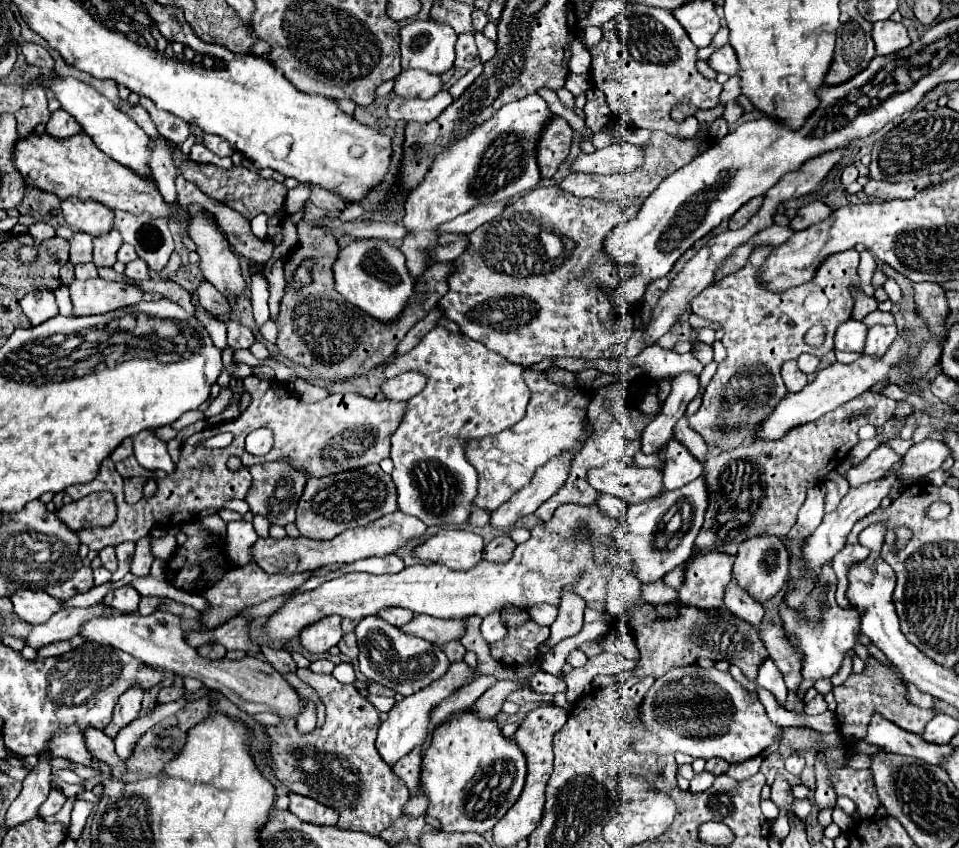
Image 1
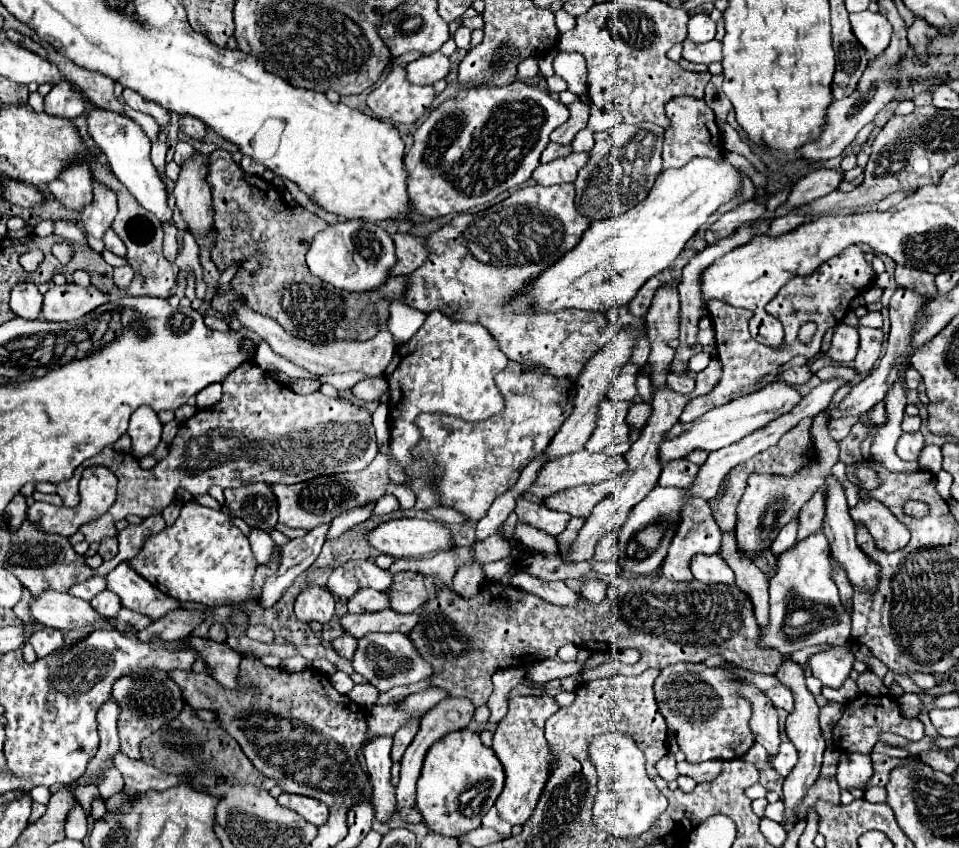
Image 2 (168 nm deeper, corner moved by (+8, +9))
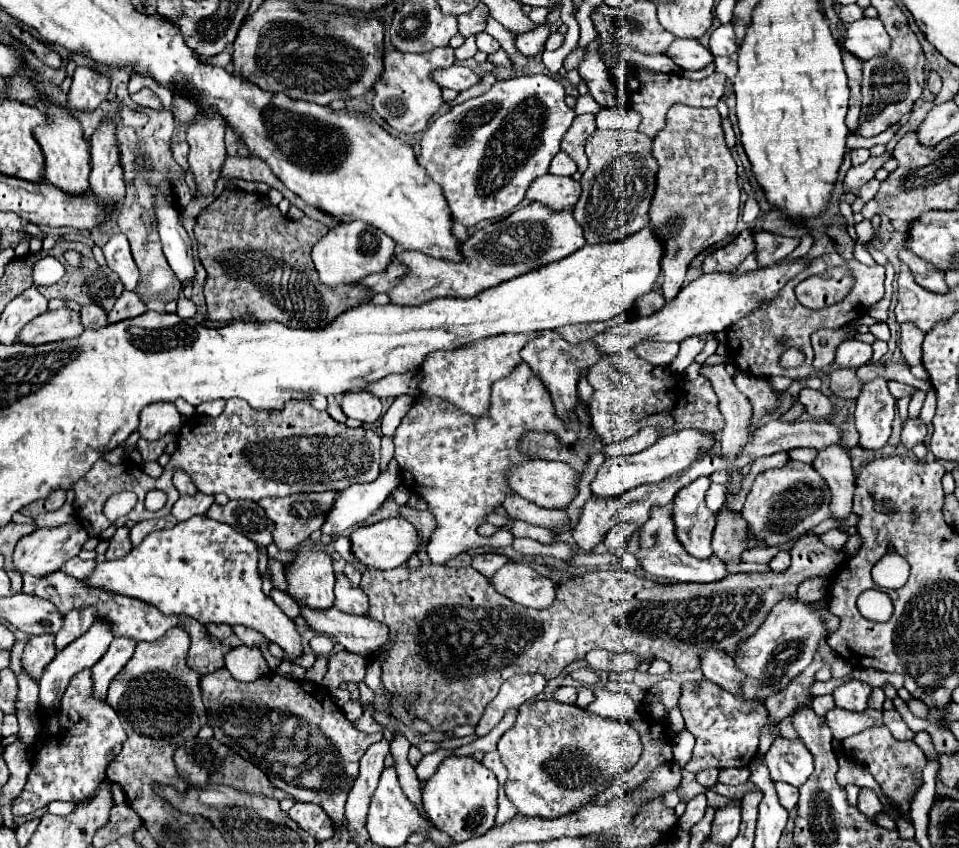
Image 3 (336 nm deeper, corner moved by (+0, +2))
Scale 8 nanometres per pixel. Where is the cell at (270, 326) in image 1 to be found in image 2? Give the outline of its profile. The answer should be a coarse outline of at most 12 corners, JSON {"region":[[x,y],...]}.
{"region":[[243,300],[235,316],[277,354],[311,374],[357,370],[381,376],[395,340],[381,330],[367,342],[311,344]]}

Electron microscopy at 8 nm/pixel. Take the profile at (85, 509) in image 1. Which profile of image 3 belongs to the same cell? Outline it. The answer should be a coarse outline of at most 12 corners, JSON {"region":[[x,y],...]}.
{"region":[[77,521],[37,529],[13,553],[33,577],[59,571],[89,539]]}

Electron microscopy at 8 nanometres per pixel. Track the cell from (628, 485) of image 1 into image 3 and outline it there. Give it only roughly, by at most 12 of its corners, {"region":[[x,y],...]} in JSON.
{"region":[[567,463],[511,467],[513,493],[545,509],[567,509],[579,493]]}

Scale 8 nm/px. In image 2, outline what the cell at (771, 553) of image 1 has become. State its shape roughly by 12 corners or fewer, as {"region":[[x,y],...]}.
{"region":[[839,442],[791,480],[751,474],[737,506],[739,550],[771,548],[839,460]]}

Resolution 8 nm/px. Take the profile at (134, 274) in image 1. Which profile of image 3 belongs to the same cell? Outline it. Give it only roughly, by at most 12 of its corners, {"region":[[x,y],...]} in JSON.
{"region":[[123,291],[107,321],[123,321],[145,313],[135,291]]}

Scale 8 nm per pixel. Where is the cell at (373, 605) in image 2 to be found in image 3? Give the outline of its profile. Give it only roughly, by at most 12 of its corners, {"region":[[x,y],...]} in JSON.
{"region":[[343,573],[335,583],[335,607],[367,613],[367,595]]}

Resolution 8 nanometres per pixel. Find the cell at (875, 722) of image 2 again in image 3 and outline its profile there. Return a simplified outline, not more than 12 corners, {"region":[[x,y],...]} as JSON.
{"region":[[885,725],[843,739],[903,819],[923,785],[925,753]]}

